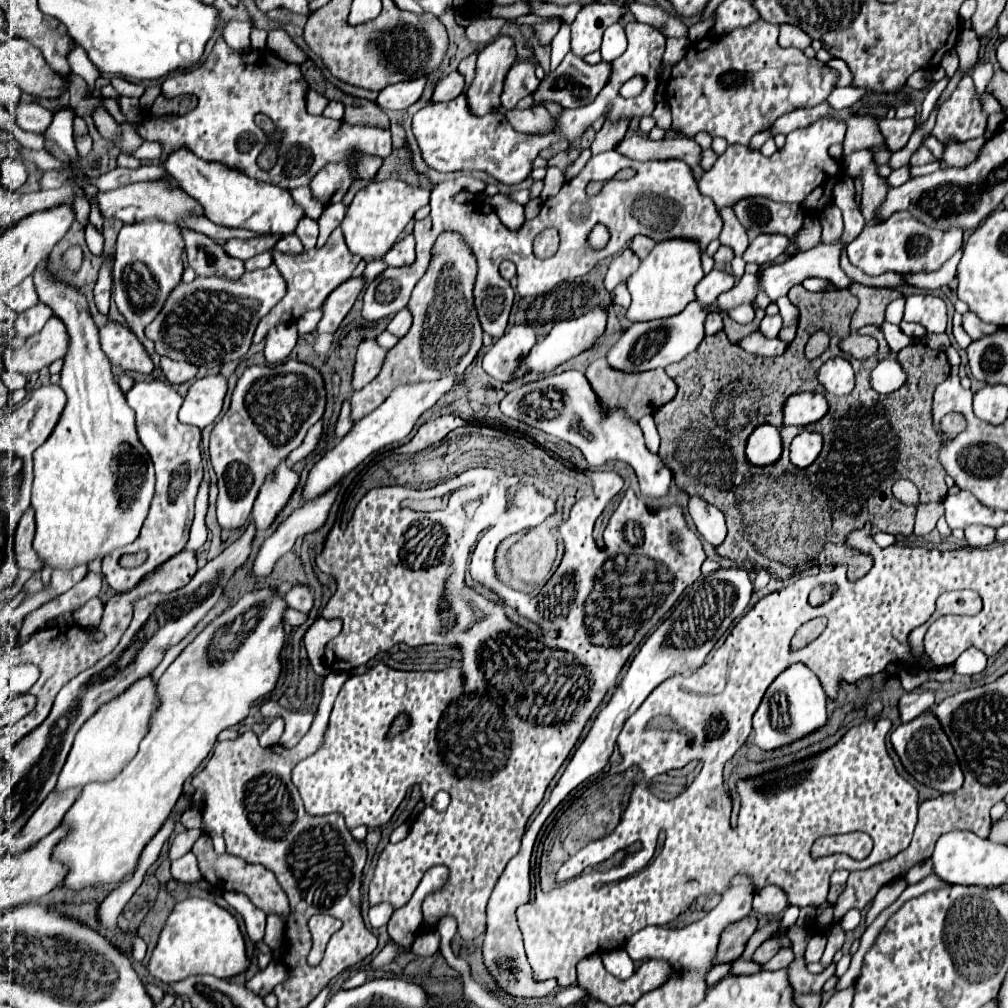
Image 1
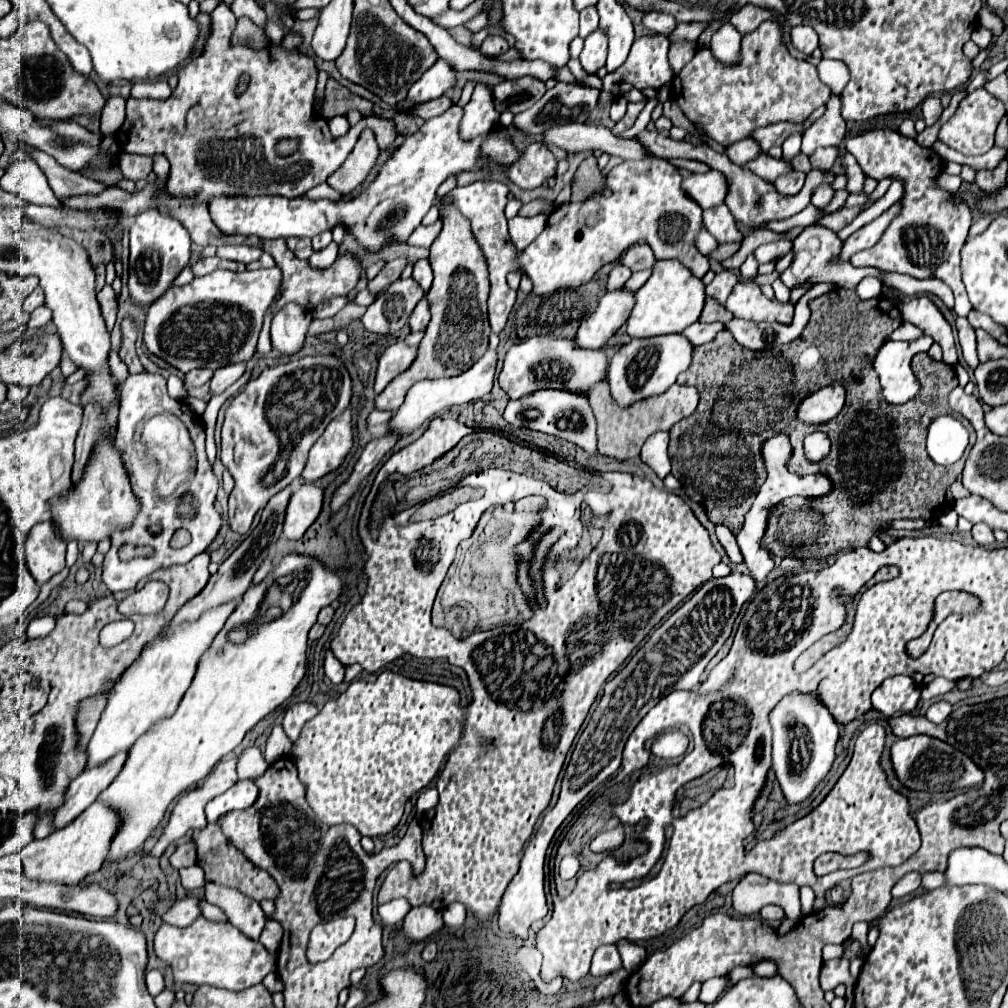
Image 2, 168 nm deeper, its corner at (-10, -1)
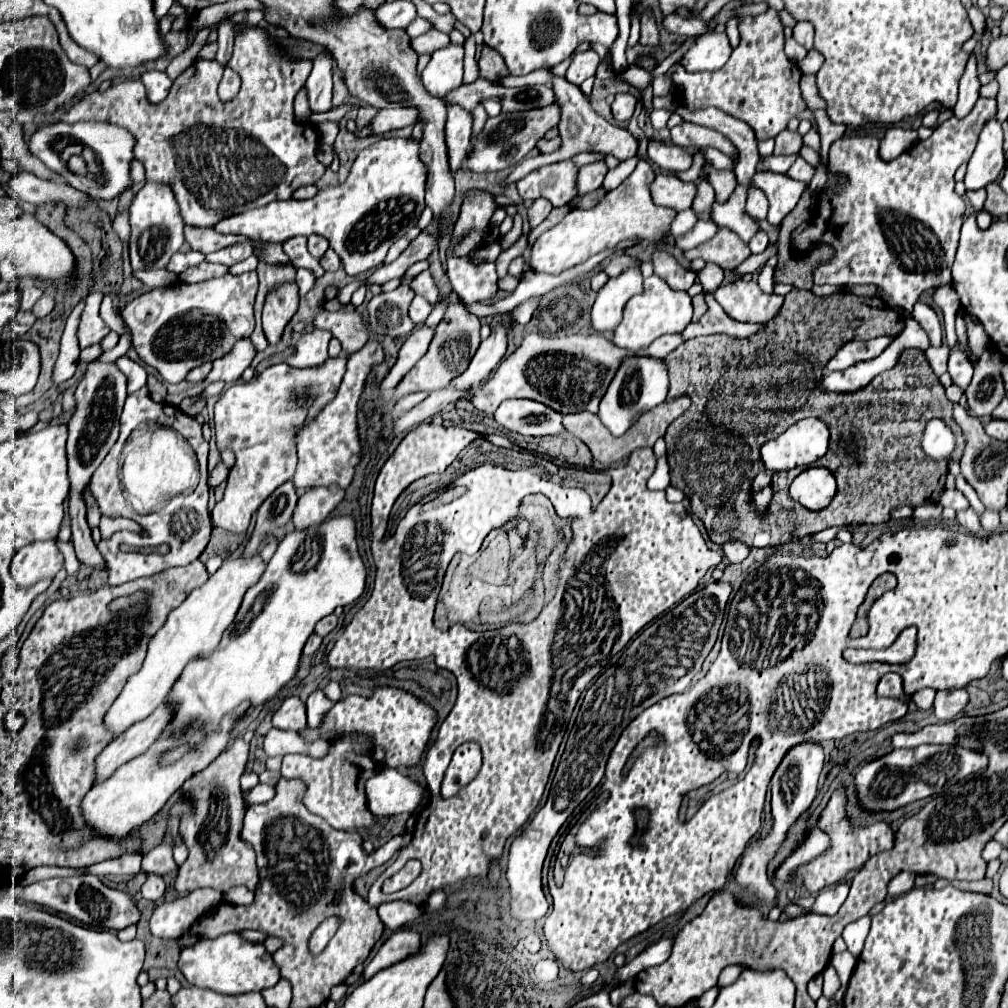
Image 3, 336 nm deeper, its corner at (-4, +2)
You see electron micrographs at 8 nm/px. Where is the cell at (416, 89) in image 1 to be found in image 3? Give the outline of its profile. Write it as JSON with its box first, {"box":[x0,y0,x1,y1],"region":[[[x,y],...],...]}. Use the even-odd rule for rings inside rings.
{"box":[422,45,462,97],"region":[[[448,45],[432,53],[430,63],[422,71],[422,83],[434,97],[446,97],[462,85],[462,45]]]}

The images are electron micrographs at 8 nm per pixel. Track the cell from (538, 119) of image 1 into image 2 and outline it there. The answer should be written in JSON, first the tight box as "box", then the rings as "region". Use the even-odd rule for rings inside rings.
{"box":[544,124,652,160],"region":[[[558,124],[544,134],[548,144],[556,144],[566,152],[582,152],[582,150],[602,150],[624,160],[648,160],[652,158],[646,150],[634,140],[616,138],[606,126],[592,126],[592,124]]]}

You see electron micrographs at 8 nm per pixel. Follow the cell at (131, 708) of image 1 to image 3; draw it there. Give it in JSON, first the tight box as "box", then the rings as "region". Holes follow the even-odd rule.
{"box":[104,555,266,737],"region":[[[258,555],[252,559],[224,561],[222,567],[214,575],[210,575],[210,579],[204,585],[196,587],[180,607],[170,611],[162,629],[150,639],[148,653],[140,671],[128,677],[124,689],[120,691],[120,695],[104,715],[104,727],[114,737],[122,735],[124,729],[148,717],[152,709],[156,709],[164,701],[174,681],[180,677],[180,673],[190,661],[206,657],[218,647],[220,637],[224,629],[232,623],[246,589],[260,579],[264,569],[266,563]]]}

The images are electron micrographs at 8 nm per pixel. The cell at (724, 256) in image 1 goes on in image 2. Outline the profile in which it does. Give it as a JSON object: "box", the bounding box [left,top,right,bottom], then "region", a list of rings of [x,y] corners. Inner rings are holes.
{"box":[708,244,740,262],"region":[[[718,244],[718,248],[716,248],[714,252],[710,252],[708,256],[710,256],[712,260],[720,262],[720,260],[724,260],[724,258],[734,256],[738,250],[740,250],[740,244]]]}

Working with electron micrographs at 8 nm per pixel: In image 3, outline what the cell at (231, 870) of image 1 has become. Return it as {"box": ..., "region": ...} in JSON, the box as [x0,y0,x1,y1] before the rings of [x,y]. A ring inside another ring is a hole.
{"box":[176,739,260,893],"region":[[[236,739],[226,751],[222,751],[212,765],[194,773],[190,781],[182,785],[194,799],[196,813],[180,819],[180,837],[188,847],[188,859],[178,867],[176,891],[188,893],[200,887],[212,887],[226,893],[232,887],[244,885],[256,891],[260,873],[254,859],[254,849],[240,837],[244,819],[244,801],[240,795],[240,775],[246,769],[248,743]]]}

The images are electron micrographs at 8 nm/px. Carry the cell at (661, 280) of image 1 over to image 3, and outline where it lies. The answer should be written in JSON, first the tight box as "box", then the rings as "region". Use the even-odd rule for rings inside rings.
{"box":[614,275,692,351],"region":[[[650,275],[648,279],[644,279],[644,291],[640,295],[634,295],[626,303],[622,323],[614,331],[614,343],[628,351],[640,351],[646,349],[660,335],[684,331],[690,321],[692,321],[692,297],[688,295],[688,291],[676,291],[662,277]]]}

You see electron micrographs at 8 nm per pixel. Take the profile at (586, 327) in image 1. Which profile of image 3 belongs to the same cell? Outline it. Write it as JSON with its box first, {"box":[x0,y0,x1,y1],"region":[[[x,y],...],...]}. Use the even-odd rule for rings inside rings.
{"box":[592,269,642,331],"region":[[[628,269],[622,275],[610,279],[600,291],[592,307],[592,325],[594,331],[614,331],[622,319],[624,305],[630,297],[642,293],[642,275],[640,269]]]}

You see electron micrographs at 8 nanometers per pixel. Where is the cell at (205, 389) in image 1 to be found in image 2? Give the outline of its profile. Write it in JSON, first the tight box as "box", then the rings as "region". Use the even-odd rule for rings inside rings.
{"box":[210,362,246,394],"region":[[[246,362],[242,364],[230,364],[226,368],[220,368],[214,372],[212,376],[212,382],[210,382],[210,388],[212,388],[212,394],[220,394],[224,392],[228,386],[232,386],[246,370]]]}

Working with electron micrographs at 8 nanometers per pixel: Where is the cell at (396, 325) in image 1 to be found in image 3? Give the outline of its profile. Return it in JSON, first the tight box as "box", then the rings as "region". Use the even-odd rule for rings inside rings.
{"box":[410,295,432,327],"region":[[[416,295],[414,301],[410,303],[410,319],[414,321],[416,327],[420,327],[426,321],[430,311],[432,311],[432,305],[428,301],[424,301],[424,297],[420,297],[420,295]]]}

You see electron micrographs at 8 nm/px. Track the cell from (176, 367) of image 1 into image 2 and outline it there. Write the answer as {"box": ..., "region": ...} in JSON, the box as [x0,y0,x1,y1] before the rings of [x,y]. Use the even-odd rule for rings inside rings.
{"box":[186,368,212,386],"region":[[[200,368],[200,370],[192,370],[186,374],[186,386],[202,386],[206,384],[210,378],[212,378],[212,370],[206,370],[206,368]]]}

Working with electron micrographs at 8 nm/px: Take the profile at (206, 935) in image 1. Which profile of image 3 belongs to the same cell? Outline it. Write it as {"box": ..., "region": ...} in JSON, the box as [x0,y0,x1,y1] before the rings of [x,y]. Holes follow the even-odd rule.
{"box":[178,933,280,995],"region":[[[224,933],[216,939],[198,937],[196,943],[184,945],[180,949],[178,969],[184,973],[190,985],[212,989],[224,995],[262,991],[266,987],[276,985],[276,981],[280,979],[276,963],[272,961],[272,955],[264,949],[264,945],[250,943],[238,933]]]}

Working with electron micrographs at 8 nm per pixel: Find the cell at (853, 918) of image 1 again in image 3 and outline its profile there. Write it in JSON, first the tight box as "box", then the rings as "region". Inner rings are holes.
{"box":[842,915,870,957],"region":[[[870,915],[850,923],[842,937],[846,941],[848,951],[852,951],[856,957],[862,953],[862,947],[864,947],[864,941],[866,941],[866,935],[868,935],[868,929],[870,929]]]}

